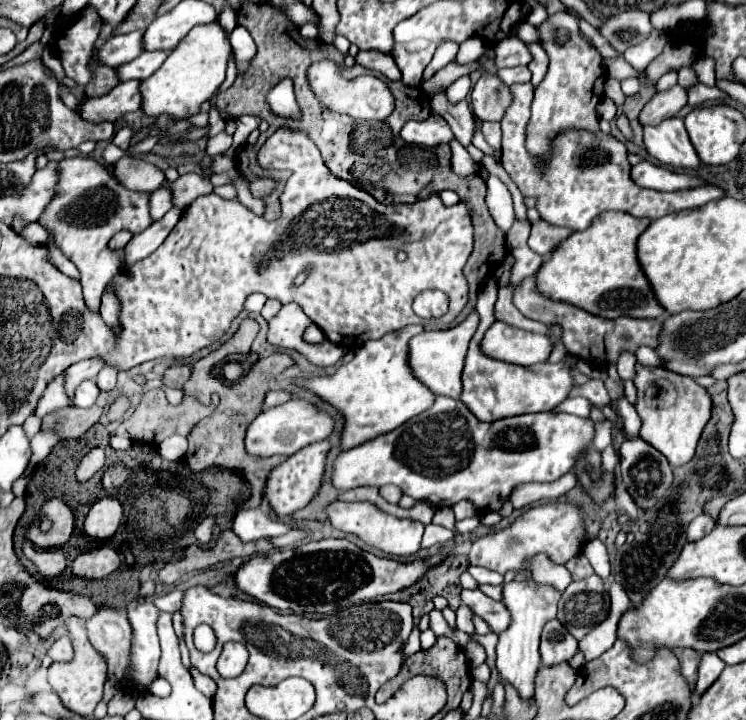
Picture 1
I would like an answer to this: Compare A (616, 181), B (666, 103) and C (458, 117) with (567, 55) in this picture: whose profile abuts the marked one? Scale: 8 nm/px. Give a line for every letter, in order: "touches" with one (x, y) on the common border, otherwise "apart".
A: touches (527, 126)
B: apart
C: apart

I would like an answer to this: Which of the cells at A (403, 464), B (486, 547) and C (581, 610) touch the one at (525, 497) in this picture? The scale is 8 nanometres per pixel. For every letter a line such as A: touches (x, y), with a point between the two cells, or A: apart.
A: touches (538, 482)
B: touches (539, 502)
C: apart

